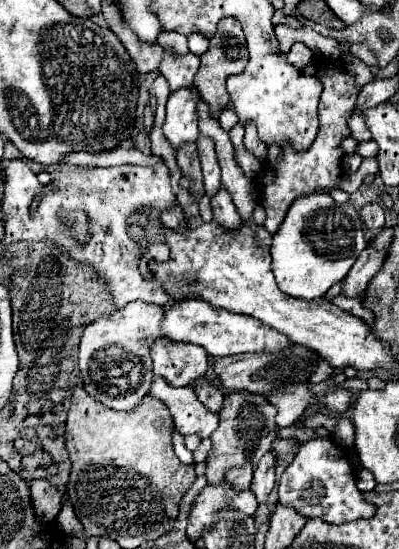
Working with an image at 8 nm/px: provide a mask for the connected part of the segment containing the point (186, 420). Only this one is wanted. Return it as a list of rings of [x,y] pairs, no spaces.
[[[153,375],[153,383],[149,387],[149,395],[159,399],[171,411],[175,429],[181,435],[199,435],[211,437],[211,433],[219,425],[219,415],[211,413],[195,395],[191,387],[173,387],[163,377]]]

